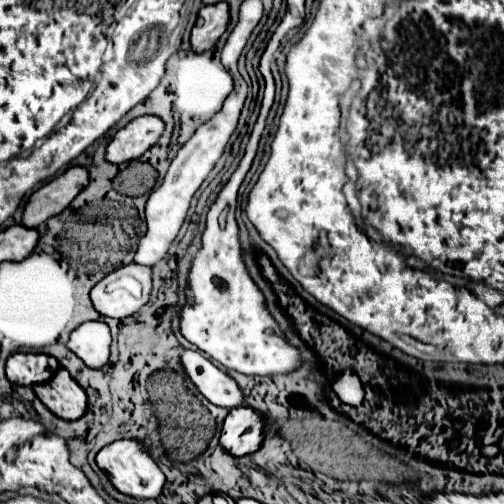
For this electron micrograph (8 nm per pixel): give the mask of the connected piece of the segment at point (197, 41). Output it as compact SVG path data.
M226 1L204 5L198 13L198 21L192 29L192 49L196 53L208 51L224 35L230 23L230 5Z

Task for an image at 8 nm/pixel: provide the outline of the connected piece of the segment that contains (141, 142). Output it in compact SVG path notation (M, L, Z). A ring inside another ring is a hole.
M142 115L132 119L126 127L118 129L106 147L110 163L128 163L142 157L164 133L164 121L156 115Z

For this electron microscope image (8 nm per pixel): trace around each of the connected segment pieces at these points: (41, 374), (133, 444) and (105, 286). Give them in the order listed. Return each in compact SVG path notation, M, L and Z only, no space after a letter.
M14 353L6 361L6 377L16 385L38 385L52 379L58 371L58 363L52 355L44 353Z
M118 439L110 445L106 445L98 455L96 463L100 469L104 469L110 475L110 481L114 487L126 495L132 497L142 497L142 499L156 499L160 497L164 485L166 485L166 475L162 473L160 465L152 457L148 445L140 439Z
M130 263L106 275L90 291L98 313L106 317L130 317L150 301L152 267Z

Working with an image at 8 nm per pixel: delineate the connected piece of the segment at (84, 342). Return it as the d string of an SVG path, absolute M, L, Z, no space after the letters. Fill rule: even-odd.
M88 321L72 331L68 347L88 365L100 369L110 361L112 333L104 321Z

